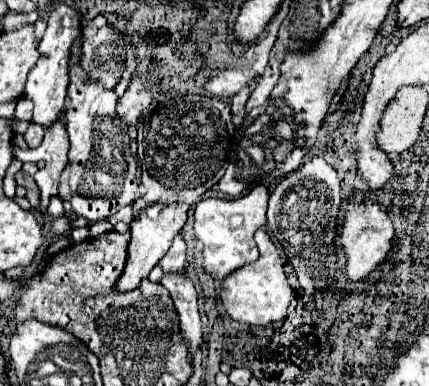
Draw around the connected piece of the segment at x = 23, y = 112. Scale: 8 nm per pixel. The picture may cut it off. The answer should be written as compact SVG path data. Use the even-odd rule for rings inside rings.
M22 97L20 101L18 101L18 105L16 105L16 119L20 119L20 121L32 121L32 109L34 109L34 103L30 101L30 99L26 99L26 97Z

